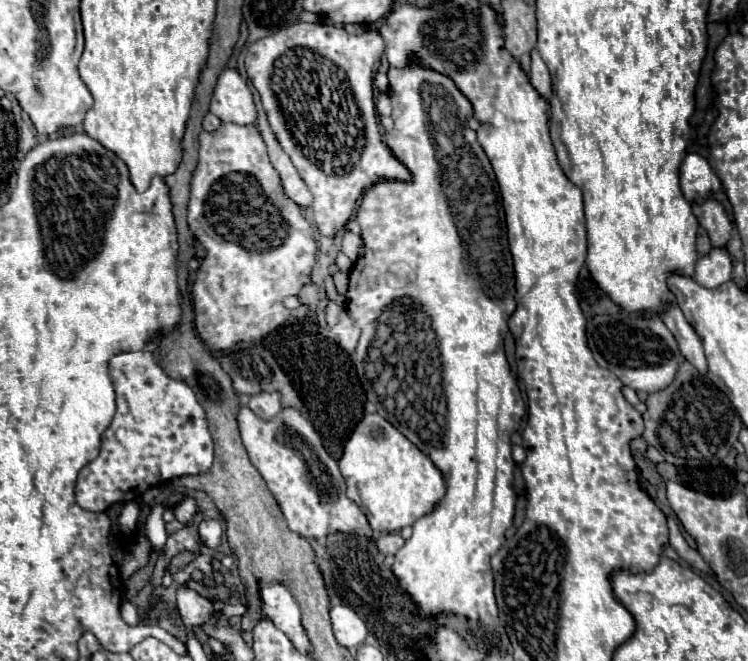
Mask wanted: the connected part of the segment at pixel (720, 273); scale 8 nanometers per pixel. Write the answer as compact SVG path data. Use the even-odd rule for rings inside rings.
M713 248L707 256L701 256L695 264L693 280L703 288L717 288L731 280L731 258L725 248Z

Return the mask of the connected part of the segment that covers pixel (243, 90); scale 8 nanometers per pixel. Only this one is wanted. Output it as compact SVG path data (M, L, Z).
M225 68L213 90L209 112L223 122L233 124L255 124L257 110L253 104L253 94L247 81L239 76L237 70Z

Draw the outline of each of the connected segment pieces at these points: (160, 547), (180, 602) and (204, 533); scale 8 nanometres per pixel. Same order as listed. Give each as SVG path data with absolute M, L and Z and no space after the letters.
M161 503L153 506L147 520L145 520L145 526L143 526L145 536L151 540L153 550L159 556L165 554L165 542L167 542L167 532L165 532L165 522L163 522L164 511L165 507Z
M181 584L177 588L177 606L181 612L181 620L185 626L199 626L203 624L203 616L213 614L211 600L203 598L195 590L191 590L187 584Z
M213 518L213 520L203 520L199 524L199 536L201 536L201 542L207 544L209 548L217 548L221 544L221 534L223 534L223 524Z

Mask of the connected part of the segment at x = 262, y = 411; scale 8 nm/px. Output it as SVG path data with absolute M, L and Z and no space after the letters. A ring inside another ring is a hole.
M259 392L249 398L247 404L259 418L273 418L281 410L281 392Z

